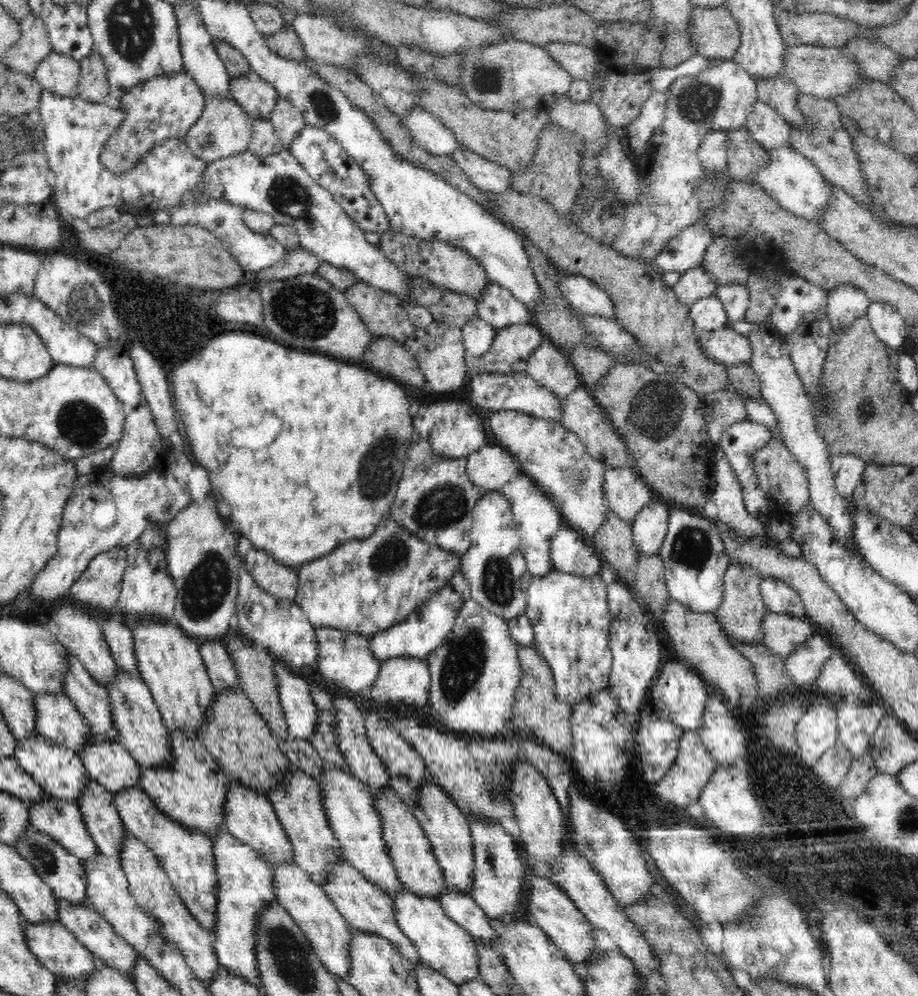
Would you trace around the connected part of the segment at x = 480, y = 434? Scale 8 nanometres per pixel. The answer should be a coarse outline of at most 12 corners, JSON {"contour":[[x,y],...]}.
{"contour":[[464,402],[420,406],[416,436],[434,452],[467,457],[490,442]]}

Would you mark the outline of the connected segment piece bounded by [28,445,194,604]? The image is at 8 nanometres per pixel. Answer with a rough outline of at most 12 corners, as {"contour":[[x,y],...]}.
{"contour":[[172,445],[143,475],[77,476],[58,550],[28,590],[65,599],[97,554],[193,501]]}

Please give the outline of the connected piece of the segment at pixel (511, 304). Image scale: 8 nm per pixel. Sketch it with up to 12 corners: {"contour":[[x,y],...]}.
{"contour":[[490,281],[477,302],[494,329],[534,324],[532,312]]}

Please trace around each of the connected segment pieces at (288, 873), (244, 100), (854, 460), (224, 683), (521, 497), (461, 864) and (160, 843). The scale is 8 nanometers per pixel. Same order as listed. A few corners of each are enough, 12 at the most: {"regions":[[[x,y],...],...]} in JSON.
{"regions":[[[296,861],[272,865],[276,902],[346,980],[351,927]],[[250,70],[230,80],[253,119],[268,119],[278,91]],[[854,454],[832,456],[835,489],[850,498],[867,463]],[[221,639],[200,640],[216,689],[238,688],[238,675]],[[526,474],[508,499],[528,572],[553,570],[551,540],[564,518]],[[430,777],[411,812],[445,884],[468,893],[474,842],[465,814]],[[139,785],[112,794],[126,829],[157,856],[213,932],[211,840],[164,815]]]}

